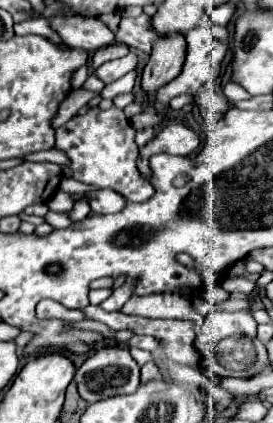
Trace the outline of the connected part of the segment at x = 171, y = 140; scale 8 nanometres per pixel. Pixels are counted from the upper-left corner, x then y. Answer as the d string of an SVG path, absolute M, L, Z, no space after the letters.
M168 125L164 127L144 149L140 149L137 160L137 168L139 172L150 181L151 171L148 168L148 160L158 153L174 153L174 155L182 155L182 157L190 157L192 153L200 151L200 137L184 125Z

